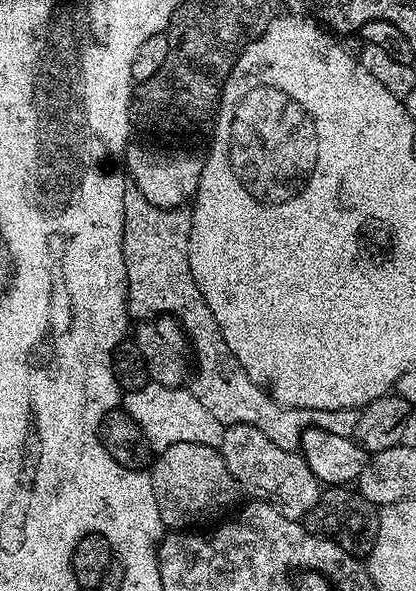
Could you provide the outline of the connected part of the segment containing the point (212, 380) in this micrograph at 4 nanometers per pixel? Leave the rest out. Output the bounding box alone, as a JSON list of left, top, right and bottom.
[123,186,360,451]

